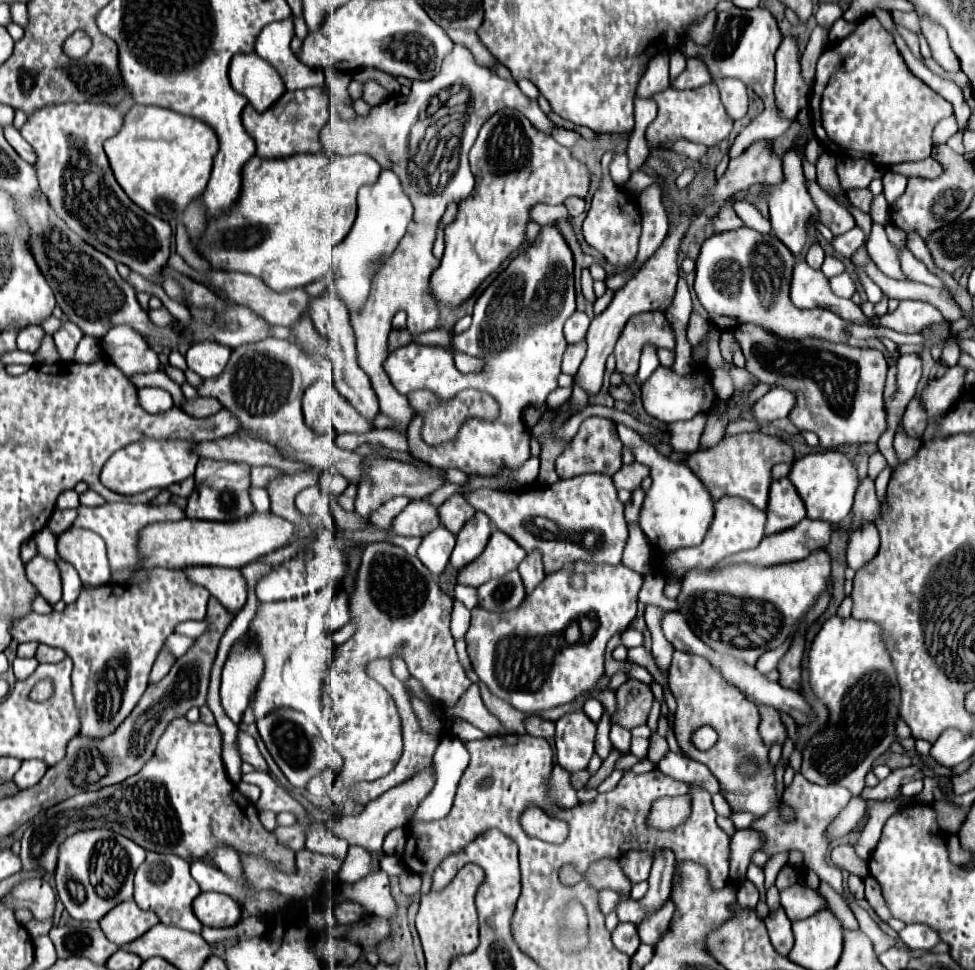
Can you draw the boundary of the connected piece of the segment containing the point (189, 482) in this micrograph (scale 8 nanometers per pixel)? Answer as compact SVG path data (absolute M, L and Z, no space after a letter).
M190 476L190 478L186 478L186 480L178 482L178 484L172 484L168 490L170 490L172 494L176 494L176 496L188 498L188 496L192 494L192 490L194 490L194 476Z

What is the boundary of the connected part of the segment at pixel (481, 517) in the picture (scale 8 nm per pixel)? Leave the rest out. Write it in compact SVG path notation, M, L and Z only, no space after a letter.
M476 512L458 532L456 546L450 556L450 562L454 568L464 568L468 562L472 562L488 544L488 538L492 534L492 522L484 512Z

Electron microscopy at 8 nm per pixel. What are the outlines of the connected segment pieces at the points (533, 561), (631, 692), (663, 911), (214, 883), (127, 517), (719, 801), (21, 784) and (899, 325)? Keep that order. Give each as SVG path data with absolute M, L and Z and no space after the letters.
M532 550L526 554L526 558L522 560L522 564L518 566L526 592L530 592L530 588L538 586L540 580L544 578L544 564L542 564L542 554L540 550Z
M628 680L616 690L618 698L618 708L612 716L612 722L622 724L624 728L634 728L640 724L646 724L648 712L654 704L654 694L648 684L640 680Z
M666 902L664 908L660 908L658 912L650 914L642 924L638 924L638 932L640 932L640 940L644 944L654 946L668 930L672 924L672 916L674 916L674 902Z
M196 860L190 864L190 874L200 884L202 892L224 892L234 900L238 900L240 904L244 904L242 886L236 880L230 880L224 872L220 872L212 864L204 860Z
M102 504L96 508L88 506L78 506L78 516L74 520L76 526L88 528L96 534L100 534L108 546L108 560L112 570L120 568L140 568L140 554L136 548L138 542L138 532L152 522L162 522L162 520L182 520L186 514L182 508L176 504L158 504L158 506L148 506L148 504Z
M714 794L714 810L720 814L720 816L726 816L730 818L734 814L734 810L730 808L730 804L726 802L726 798L722 794Z
M26 760L26 762L22 762L22 768L16 772L14 782L22 790L32 788L42 780L46 770L48 770L48 766L42 760Z
M902 300L896 312L884 314L884 316L872 316L874 326L884 326L896 332L922 332L924 328L932 324L942 324L946 318L940 314L940 310L928 302L914 302L914 300Z

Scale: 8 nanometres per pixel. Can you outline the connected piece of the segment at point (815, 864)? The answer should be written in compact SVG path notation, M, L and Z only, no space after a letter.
M796 774L794 776L794 782L788 790L784 790L784 798L782 798L782 804L790 806L790 810L794 812L794 820L790 820L790 824L786 820L780 818L780 814L776 810L770 810L766 816L758 818L752 828L762 832L764 834L764 852L766 854L776 854L776 852L782 852L782 850L800 850L804 852L804 864L808 868L812 868L822 880L825 880L838 892L843 900L848 904L849 908L854 912L856 920L860 922L860 930L868 934L868 926L878 926L870 916L868 912L863 910L855 902L850 901L844 894L843 877L839 869L828 869L830 866L824 862L824 856L826 856L826 848L830 846L830 840L826 838L826 828L828 824L834 820L834 816L840 814L840 810L848 804L848 800L852 798L850 790L842 788L838 783L828 784L826 788L818 784L812 784L808 782L804 776Z

